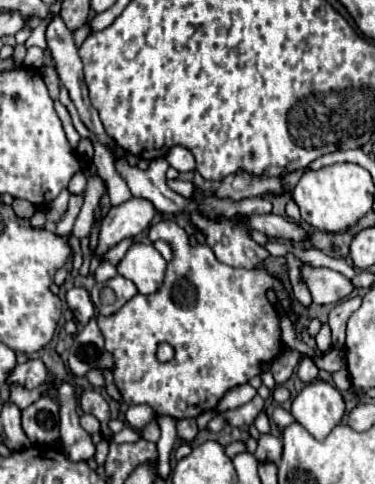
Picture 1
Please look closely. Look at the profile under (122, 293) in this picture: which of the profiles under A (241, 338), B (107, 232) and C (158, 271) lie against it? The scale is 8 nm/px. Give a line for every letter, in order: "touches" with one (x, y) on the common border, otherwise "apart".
A: touches (119, 309)
B: apart
C: touches (130, 281)

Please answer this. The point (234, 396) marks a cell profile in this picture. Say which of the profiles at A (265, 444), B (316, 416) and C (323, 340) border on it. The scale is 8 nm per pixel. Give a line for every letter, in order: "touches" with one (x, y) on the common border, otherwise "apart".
A: apart
B: apart
C: apart

